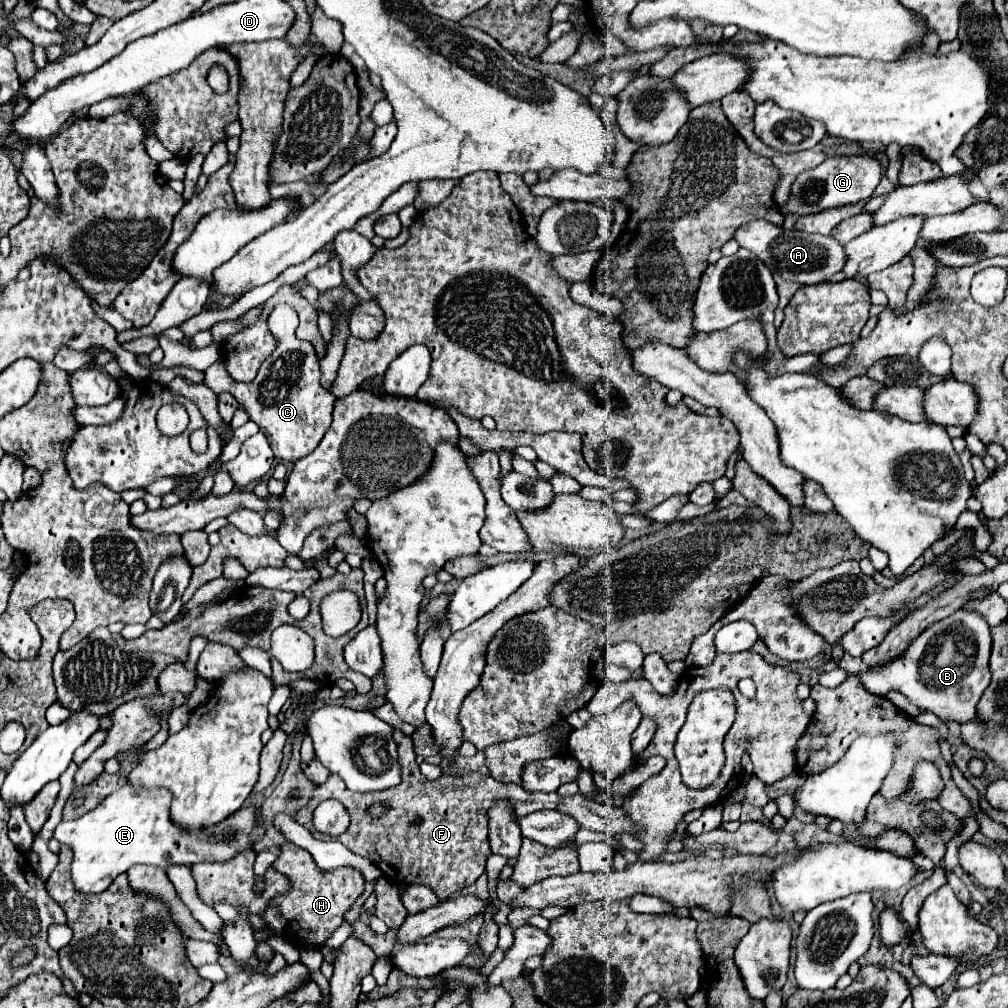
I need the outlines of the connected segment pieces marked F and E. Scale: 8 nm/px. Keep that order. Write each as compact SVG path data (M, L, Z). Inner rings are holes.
M395 730L393 736L399 746L399 764L403 772L403 782L399 786L383 792L359 794L347 790L343 780L337 774L331 774L325 784L317 786L311 802L297 812L295 820L303 824L313 834L313 838L329 840L327 834L321 834L313 828L313 810L315 802L323 802L327 798L339 800L347 808L351 824L347 832L337 836L337 840L353 850L353 854L369 858L375 866L381 868L383 876L397 886L425 884L437 894L439 900L447 900L451 894L471 886L485 872L485 862L491 856L487 840L487 810L493 806L493 802L497 802L497 798L505 798L513 806L513 812L519 816L525 816L529 810L547 808L577 818L577 824L583 830L597 830L611 838L617 838L623 832L637 836L637 826L629 822L629 816L623 814L621 808L611 808L579 794L561 798L557 792L527 792L517 784L501 784L481 772L465 772L453 776L443 774L437 780L427 780L415 762L411 736L401 734L401 730ZM375 802L383 802L387 806L385 814L379 818L367 814Z
M125 784L87 814L75 820L63 820L55 828L53 838L73 850L71 880L75 890L81 894L101 894L119 874L135 864L165 868L167 862L197 864L229 860L237 856L241 848L251 848L265 832L259 822L259 808L253 806L237 810L227 820L205 830L185 830L171 822L169 802L171 794L167 790L141 790L141 794L133 794L133 788Z

